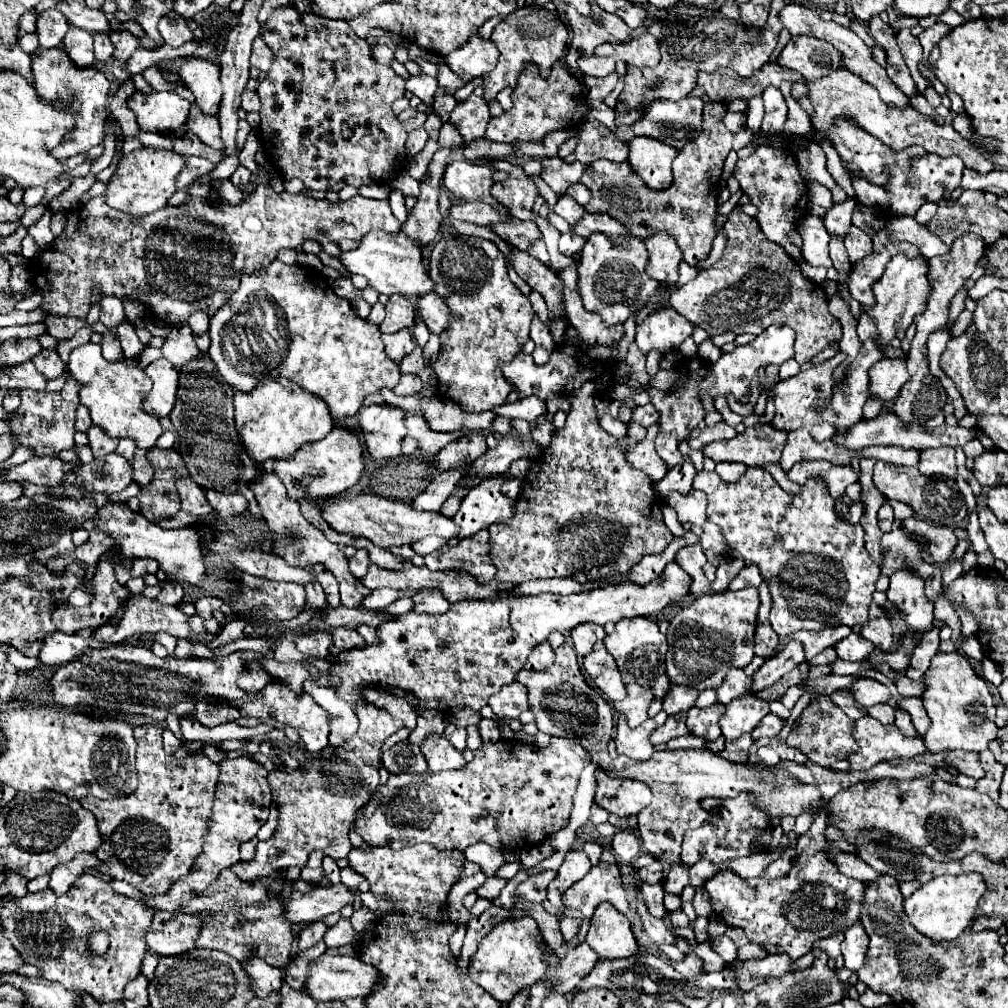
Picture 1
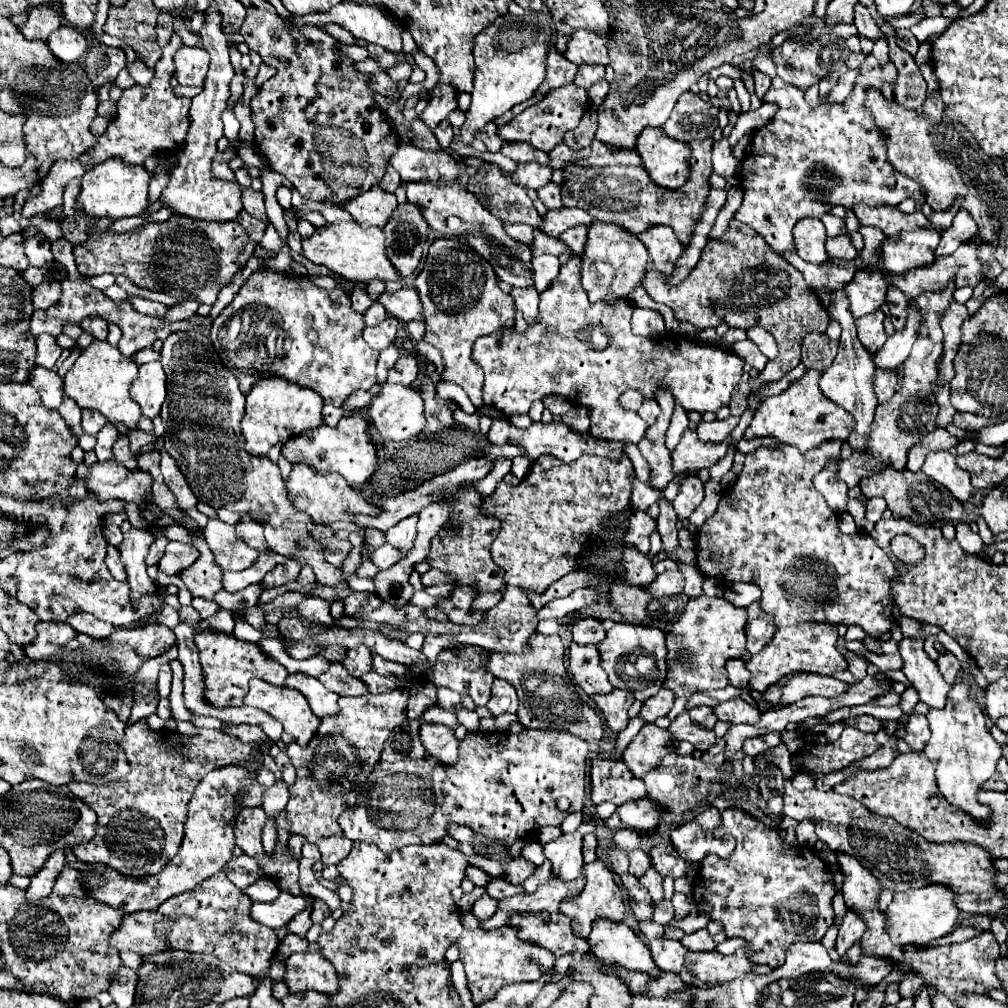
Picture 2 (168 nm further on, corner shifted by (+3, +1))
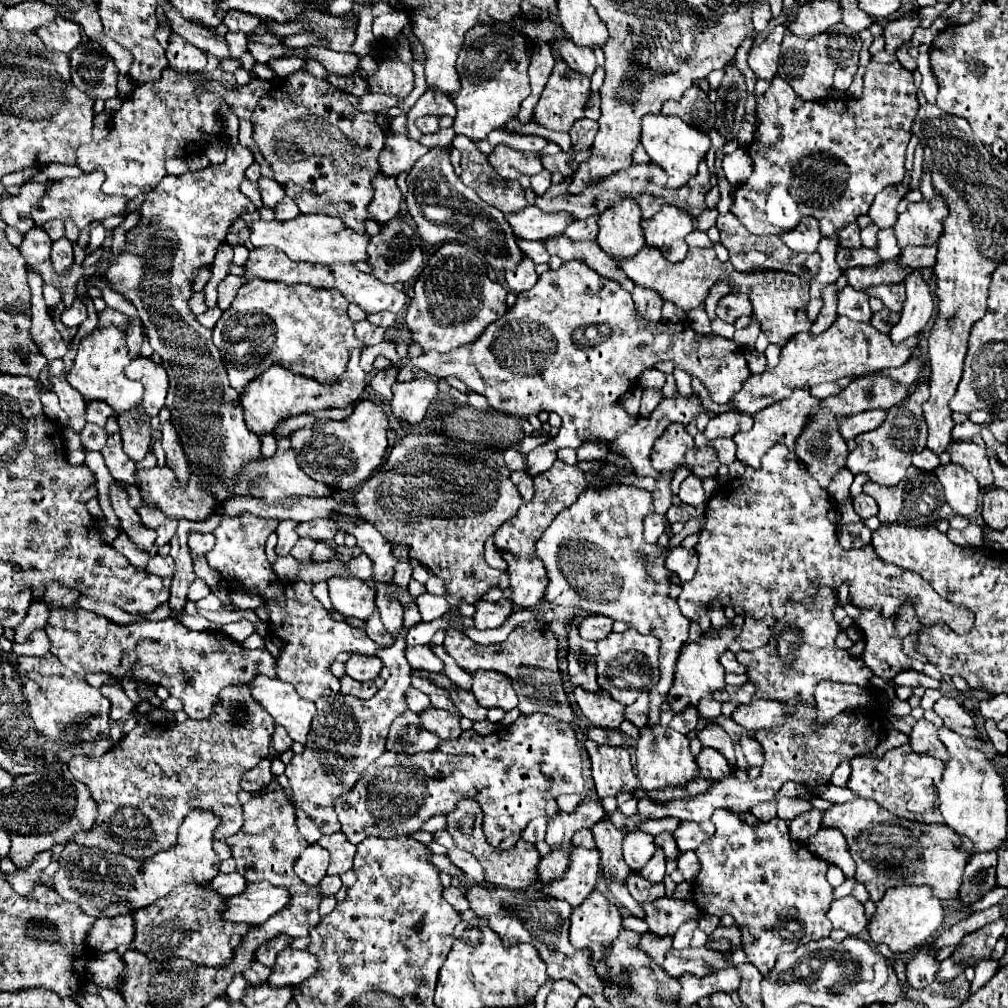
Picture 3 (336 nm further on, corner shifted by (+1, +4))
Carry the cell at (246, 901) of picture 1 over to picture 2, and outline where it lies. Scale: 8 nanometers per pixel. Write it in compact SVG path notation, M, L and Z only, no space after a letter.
M218 872L204 880L200 888L166 900L158 912L164 912L164 916L172 920L172 924L168 924L168 940L174 950L212 954L228 962L234 970L258 978L270 972L280 940L274 930L264 928L250 916L250 908L250 896L240 892L224 872Z

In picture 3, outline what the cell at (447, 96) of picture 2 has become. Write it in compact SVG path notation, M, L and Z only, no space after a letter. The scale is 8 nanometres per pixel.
M424 115L424 117L418 117L414 121L414 125L426 135L426 133L436 133L438 131L438 117L434 115Z

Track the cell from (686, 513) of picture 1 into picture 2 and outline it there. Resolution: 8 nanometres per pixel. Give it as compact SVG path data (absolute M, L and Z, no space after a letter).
M690 472L690 474L686 476L686 480L682 482L682 486L680 486L678 496L672 500L678 518L680 518L680 520L690 518L690 514L696 510L696 506L698 506L702 500L704 500L702 480L700 480L696 474Z

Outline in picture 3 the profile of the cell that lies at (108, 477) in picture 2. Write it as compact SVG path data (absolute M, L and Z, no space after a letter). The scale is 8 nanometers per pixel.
M154 467L154 469L146 469L146 471L136 471L136 473L138 473L138 487L140 487L142 497L148 503L158 505L162 509L162 513L168 515L168 517L172 517L172 519L204 521L218 507L218 501L214 499L214 495L208 493L206 489L202 489L202 485L200 485L200 481L198 481L196 475L190 475L188 483L182 487L170 467Z

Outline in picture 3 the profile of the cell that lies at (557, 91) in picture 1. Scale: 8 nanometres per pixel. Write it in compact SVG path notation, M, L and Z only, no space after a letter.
M556 61L552 73L550 73L550 79L542 91L542 97L534 109L534 115L532 115L532 121L536 121L538 125L542 127L548 127L548 129L556 129L556 131L570 131L570 127L584 117L584 109L586 109L586 103L592 95L592 89L590 89L590 77L588 75L582 75L574 69L570 69L564 61Z

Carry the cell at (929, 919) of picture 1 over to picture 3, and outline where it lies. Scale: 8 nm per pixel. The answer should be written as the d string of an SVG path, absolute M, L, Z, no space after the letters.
M900 885L892 887L884 893L884 897L876 903L876 913L868 923L870 941L880 945L888 945L892 953L906 953L912 951L934 937L944 921L944 909L940 899L936 899L930 889L918 885Z

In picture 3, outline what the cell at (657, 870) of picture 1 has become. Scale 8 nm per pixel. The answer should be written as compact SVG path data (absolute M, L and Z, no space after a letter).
M634 831L624 837L624 861L630 869L642 869L654 855L654 837L646 831Z

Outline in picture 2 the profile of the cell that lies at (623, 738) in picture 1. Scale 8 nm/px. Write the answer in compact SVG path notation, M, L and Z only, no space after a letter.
M646 724L624 750L622 760L636 778L642 778L652 768L656 768L656 764L668 752L672 752L676 744L678 742L672 740L666 730L658 728L656 724Z

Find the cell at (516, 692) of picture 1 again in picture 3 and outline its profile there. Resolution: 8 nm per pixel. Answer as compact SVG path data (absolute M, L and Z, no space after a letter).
M480 669L474 673L474 685L472 685L474 695L478 697L480 705L488 707L502 707L502 709L514 709L518 705L517 694L514 693L508 677L494 673L494 671L484 671Z

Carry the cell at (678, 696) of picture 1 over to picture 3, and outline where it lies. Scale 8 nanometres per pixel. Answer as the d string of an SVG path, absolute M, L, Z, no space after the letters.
M640 693L638 699L624 709L624 719L642 729L646 723L646 709L648 709L648 693Z

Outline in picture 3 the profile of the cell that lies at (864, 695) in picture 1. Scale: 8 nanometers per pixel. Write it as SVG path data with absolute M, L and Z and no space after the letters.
M756 699L750 705L738 705L734 709L734 713L730 715L730 719L734 723L738 723L742 729L764 729L764 727L776 727L786 719L784 713L786 705L778 703L778 701L764 701L764 699Z

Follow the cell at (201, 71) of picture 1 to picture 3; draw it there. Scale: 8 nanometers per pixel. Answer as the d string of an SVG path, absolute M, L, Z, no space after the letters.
M172 33L166 47L166 59L174 71L204 71L206 55L202 49L190 45L184 37Z

